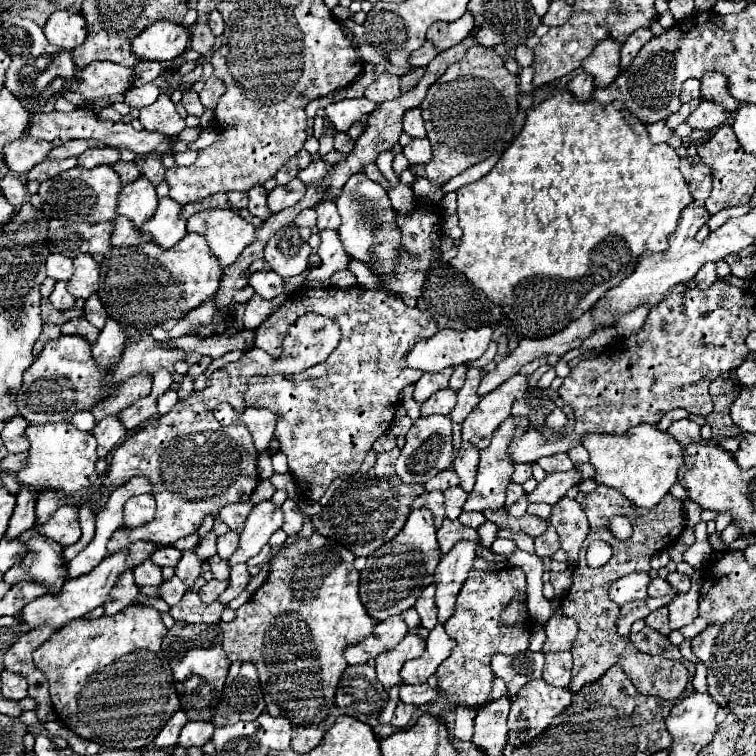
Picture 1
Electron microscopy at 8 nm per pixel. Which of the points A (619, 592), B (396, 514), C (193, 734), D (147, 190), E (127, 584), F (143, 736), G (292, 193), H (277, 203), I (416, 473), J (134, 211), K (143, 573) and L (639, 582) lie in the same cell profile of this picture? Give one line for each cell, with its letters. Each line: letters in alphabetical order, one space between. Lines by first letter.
A L
B
C
D J
E
F
G H
I
K

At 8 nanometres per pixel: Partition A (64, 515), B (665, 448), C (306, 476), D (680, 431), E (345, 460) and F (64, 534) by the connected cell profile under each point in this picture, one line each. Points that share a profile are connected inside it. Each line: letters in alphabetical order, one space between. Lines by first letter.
A F
B
C E
D

